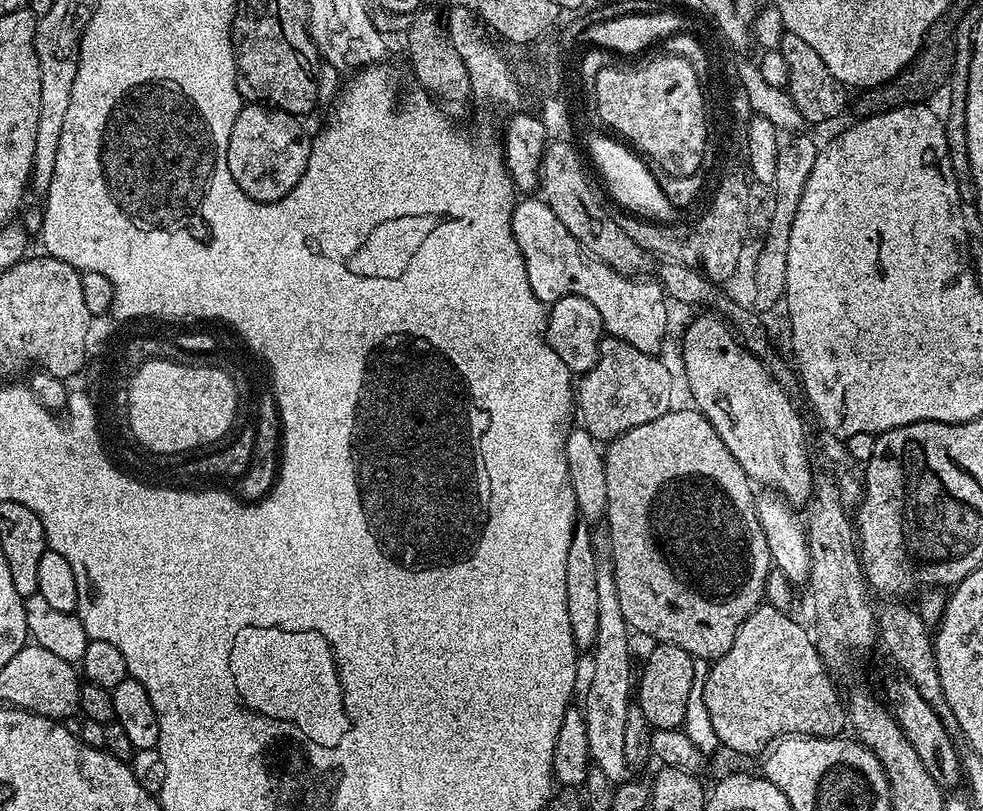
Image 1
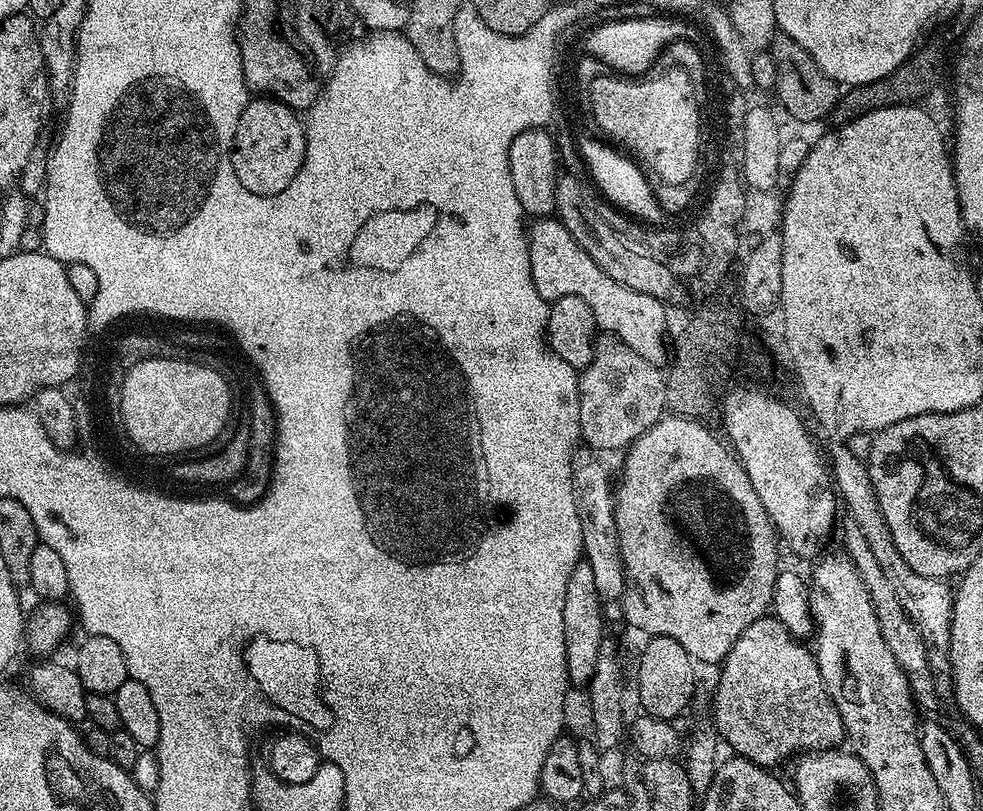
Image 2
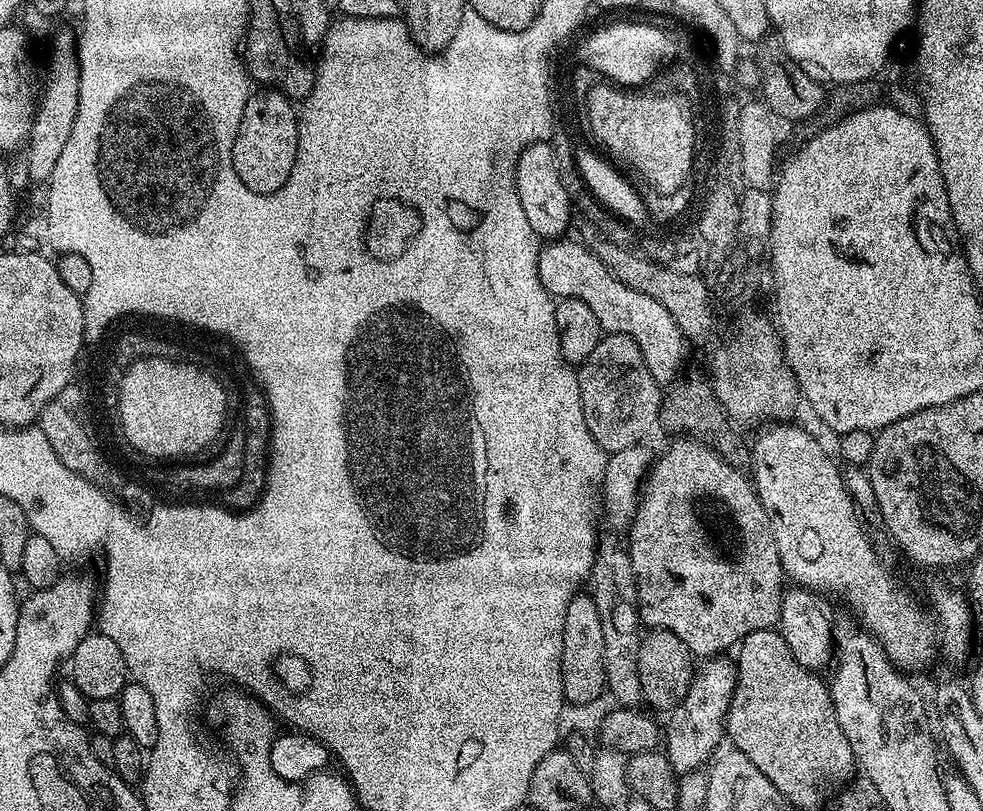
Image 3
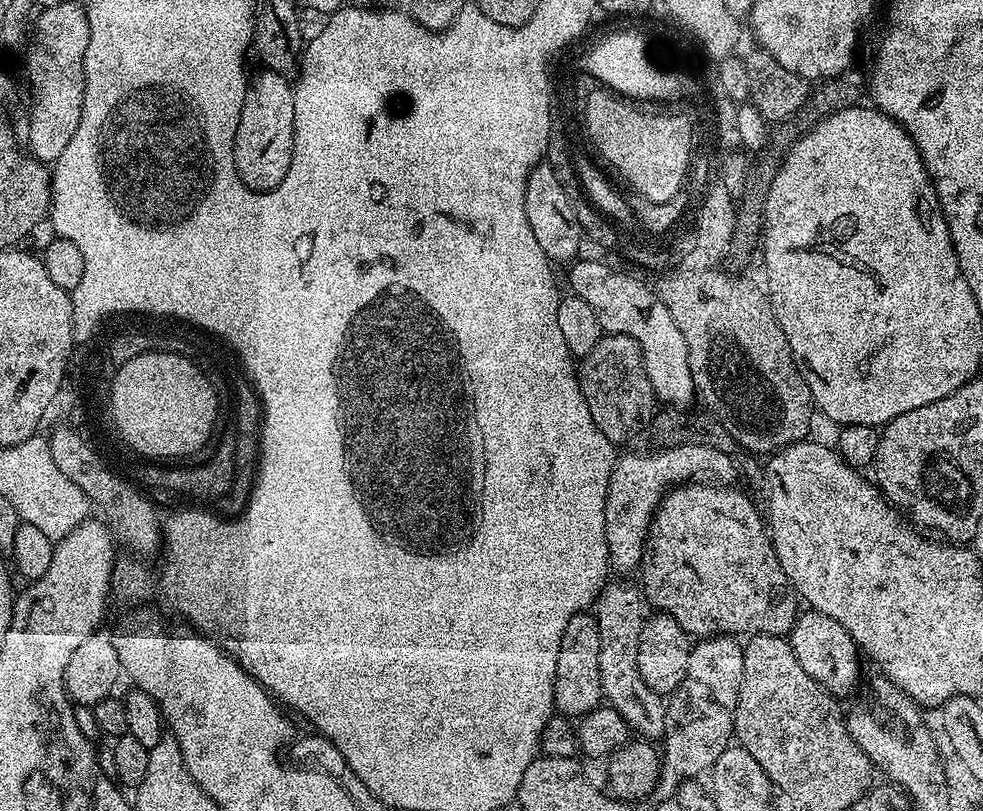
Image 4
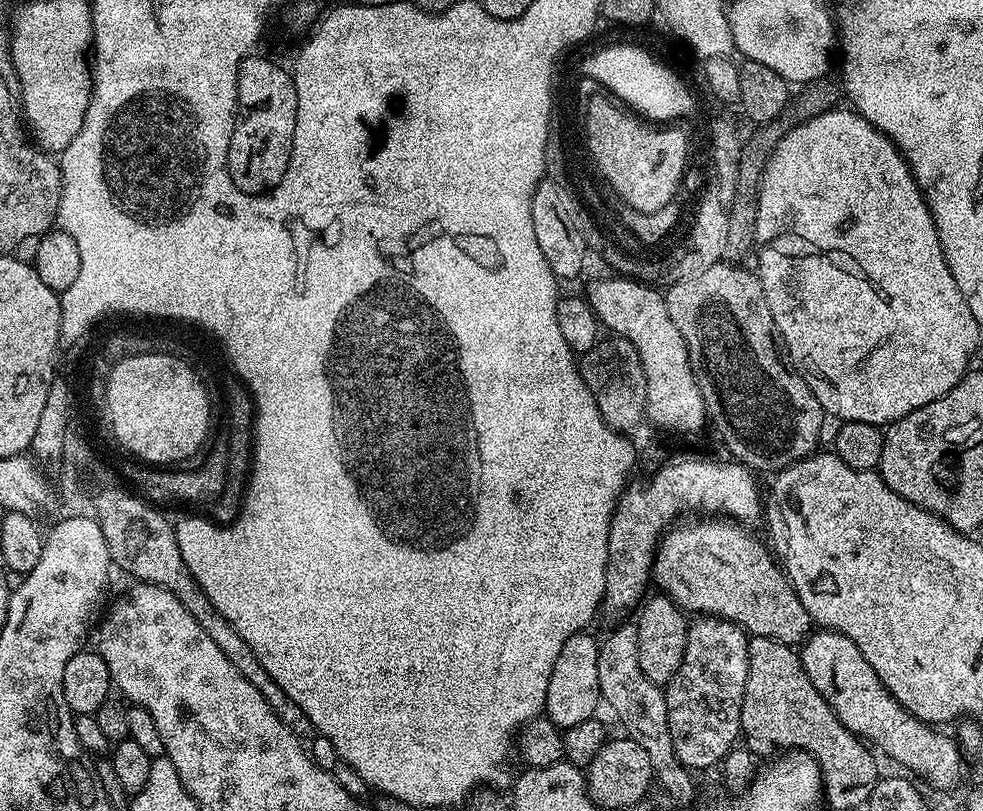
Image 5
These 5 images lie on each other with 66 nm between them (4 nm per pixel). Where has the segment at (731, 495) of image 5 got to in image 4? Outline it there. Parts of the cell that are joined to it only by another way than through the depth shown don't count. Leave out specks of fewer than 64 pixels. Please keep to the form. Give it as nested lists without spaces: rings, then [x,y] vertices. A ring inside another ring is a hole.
[[[688,443],[664,450],[650,452],[632,452],[629,456],[621,455],[612,467],[606,510],[604,511],[604,529],[606,546],[611,567],[620,572],[635,573],[644,562],[644,543],[648,540],[648,527],[660,501],[666,493],[697,478],[707,478],[712,482],[732,482],[737,479],[737,465],[731,456],[720,450],[702,445]]]

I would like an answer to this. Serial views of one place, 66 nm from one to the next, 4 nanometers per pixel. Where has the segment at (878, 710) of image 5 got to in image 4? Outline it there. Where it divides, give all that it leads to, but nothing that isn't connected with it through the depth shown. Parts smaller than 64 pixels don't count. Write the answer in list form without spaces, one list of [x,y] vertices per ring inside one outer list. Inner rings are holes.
[[[804,610],[797,615],[794,626],[787,637],[788,645],[794,650],[794,658],[818,682],[826,691],[837,698],[848,696],[856,688],[856,683],[860,680],[860,664],[862,653],[856,647],[854,638],[839,622],[834,622],[834,618],[826,618],[826,614]]]

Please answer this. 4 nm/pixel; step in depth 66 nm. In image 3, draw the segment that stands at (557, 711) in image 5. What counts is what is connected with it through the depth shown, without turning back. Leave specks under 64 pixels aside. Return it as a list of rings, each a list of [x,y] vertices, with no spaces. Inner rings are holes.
[[[578,594],[566,606],[566,622],[562,630],[562,690],[567,703],[586,703],[594,702],[598,697],[603,696],[606,692],[604,670],[603,670],[603,636],[602,621],[598,614],[598,608],[592,600],[591,595]]]

